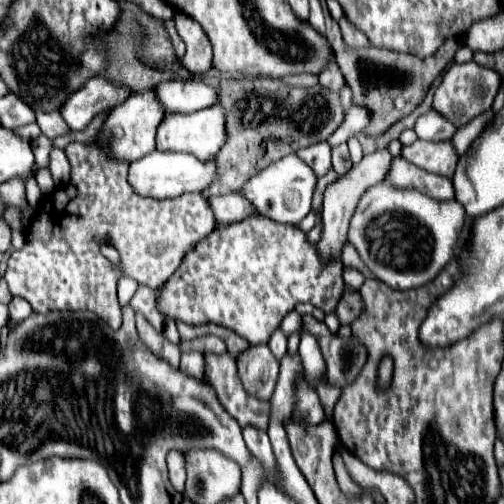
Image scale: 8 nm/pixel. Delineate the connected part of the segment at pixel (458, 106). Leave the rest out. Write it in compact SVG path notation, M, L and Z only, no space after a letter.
M474 61L464 63L464 65L452 63L452 67L444 73L442 83L434 93L432 107L436 109L436 113L446 117L454 127L464 127L476 115L482 115L484 111L488 111L492 107L498 89L500 89L500 77L496 71L480 67Z

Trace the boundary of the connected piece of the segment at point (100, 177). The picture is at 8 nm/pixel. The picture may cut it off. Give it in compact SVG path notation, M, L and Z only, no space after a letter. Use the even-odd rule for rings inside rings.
M106 139L98 145L70 143L64 153L70 161L70 179L46 195L38 205L24 231L24 247L12 253L3 277L12 295L26 299L34 313L48 313L54 309L90 311L108 327L118 331L122 323L120 305L116 299L118 279L132 277L150 289L160 287L180 267L184 255L188 255L200 239L214 231L214 213L208 199L200 193L184 193L176 199L148 199L136 195L128 183L130 163L112 157ZM102 243L112 245L120 253L120 265L114 265L102 255Z

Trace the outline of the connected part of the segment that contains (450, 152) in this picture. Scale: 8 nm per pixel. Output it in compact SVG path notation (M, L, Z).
M416 141L408 147L402 147L402 157L424 171L444 177L452 177L452 171L456 169L456 151L450 141Z

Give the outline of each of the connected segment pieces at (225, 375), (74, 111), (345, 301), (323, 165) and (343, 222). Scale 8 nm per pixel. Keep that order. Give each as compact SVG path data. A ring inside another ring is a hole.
M228 353L224 355L204 355L204 377L220 405L240 423L240 427L256 427L260 431L268 431L270 425L270 401L260 401L242 389L242 381L238 377L236 359Z
M88 79L80 91L68 95L68 99L60 107L60 115L70 127L70 131L82 131L100 111L112 109L130 95L126 87L114 85L106 79Z
M350 293L350 295L344 295L336 307L336 313L342 321L342 325L346 323L352 323L358 315L360 315L360 309L362 309L362 301L360 301L360 293Z
M326 141L296 151L296 155L298 155L304 163L308 163L308 167L312 167L312 171L314 171L314 175L316 175L318 179L320 179L322 175L326 175L328 169L332 167L330 153L332 153L332 151L330 151L330 147L328 147Z
M380 149L372 155L366 155L356 167L352 167L346 175L338 177L338 181L326 189L324 207L322 207L322 235L320 235L320 241L316 243L316 251L318 251L318 257L322 259L322 263L332 263L332 261L340 259L342 247L344 247L344 243L348 243L348 225L350 225L350 219L354 215L354 209L356 209L360 197L364 195L364 191L368 187L384 181L386 173L390 169L390 163L392 163L390 151Z

